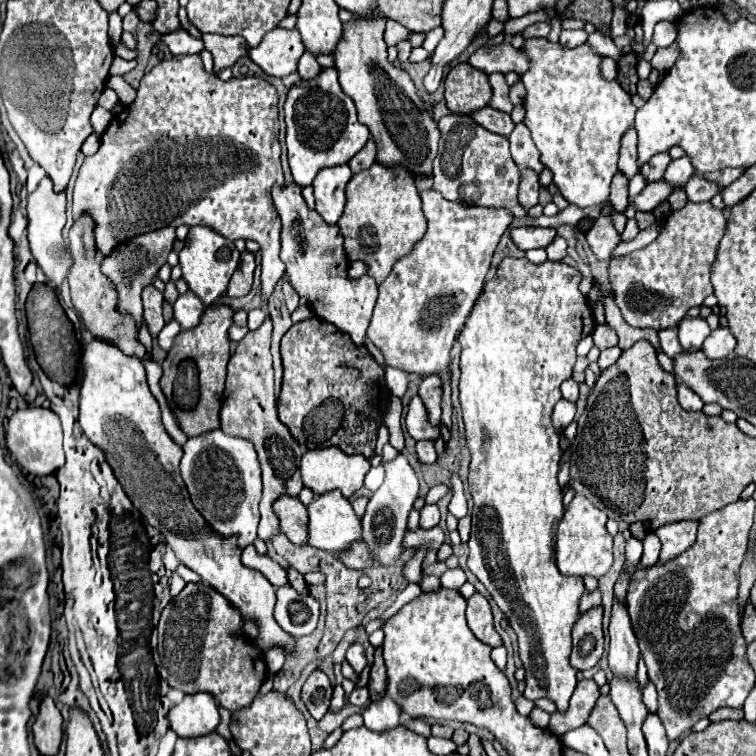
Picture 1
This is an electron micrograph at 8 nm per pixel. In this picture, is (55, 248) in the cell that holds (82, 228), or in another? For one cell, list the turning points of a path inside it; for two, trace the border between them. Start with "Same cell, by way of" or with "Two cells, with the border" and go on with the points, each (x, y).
Two cells, with the border (66, 280), (66, 276), (68, 275), (69, 269), (72, 265), (72, 259), (69, 255), (67, 242)

